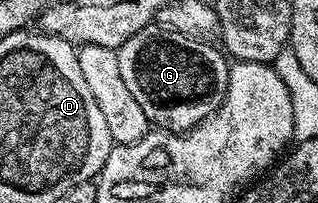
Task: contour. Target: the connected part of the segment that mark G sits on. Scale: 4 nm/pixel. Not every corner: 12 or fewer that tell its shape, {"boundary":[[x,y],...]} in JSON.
{"boundary":[[152,24],[118,51],[152,127],[190,132],[227,98],[218,45]]}

